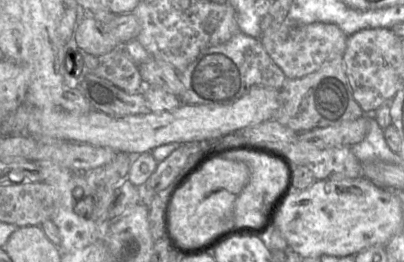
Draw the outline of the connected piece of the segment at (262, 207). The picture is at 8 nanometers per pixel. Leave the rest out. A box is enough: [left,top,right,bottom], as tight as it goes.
[223,150,287,228]

